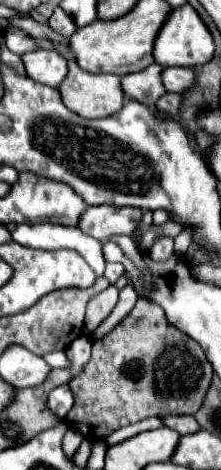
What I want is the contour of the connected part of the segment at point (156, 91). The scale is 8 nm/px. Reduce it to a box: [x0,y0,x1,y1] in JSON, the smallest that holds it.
[122,65,164,107]

